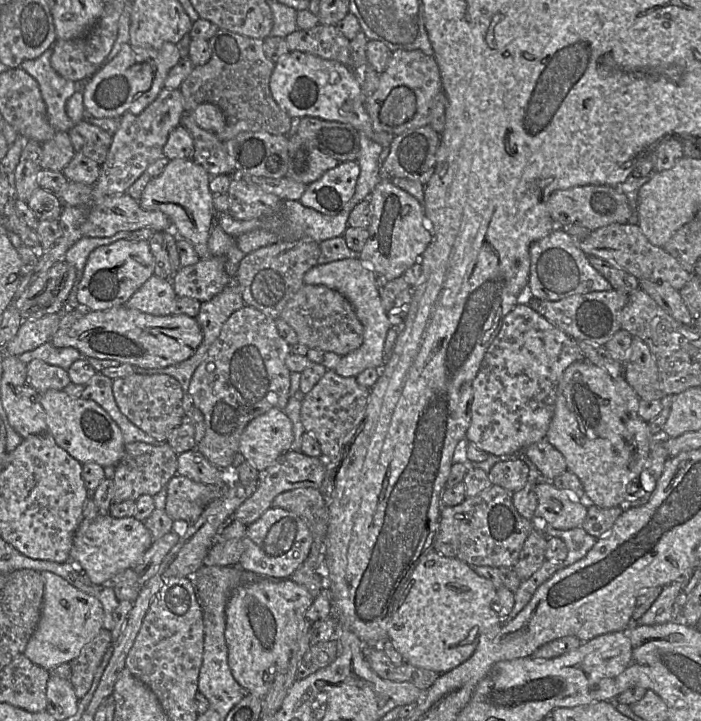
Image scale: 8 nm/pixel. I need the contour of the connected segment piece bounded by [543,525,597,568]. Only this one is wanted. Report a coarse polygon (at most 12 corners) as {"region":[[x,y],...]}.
{"region":[[548,525],[543,534],[558,537],[568,553],[563,568],[582,559],[597,541],[581,527],[559,530]]}

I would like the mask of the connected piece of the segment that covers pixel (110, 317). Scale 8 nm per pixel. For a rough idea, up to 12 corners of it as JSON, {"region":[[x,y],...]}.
{"region":[[66,309],[50,343],[165,368],[203,338],[187,315]]}

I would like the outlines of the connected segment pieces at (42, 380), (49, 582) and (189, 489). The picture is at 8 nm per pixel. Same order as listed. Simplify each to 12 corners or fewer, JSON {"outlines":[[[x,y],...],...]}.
{"outlines":[[[34,359],[27,383],[39,394],[71,383],[67,371]],[[43,571],[38,625],[23,655],[49,671],[103,628],[100,601]],[[175,475],[164,511],[178,529],[196,522],[221,487]]]}

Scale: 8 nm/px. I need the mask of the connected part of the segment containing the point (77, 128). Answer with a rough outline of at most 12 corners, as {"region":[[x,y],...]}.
{"region":[[86,118],[69,131],[75,153],[102,165],[113,135]]}

